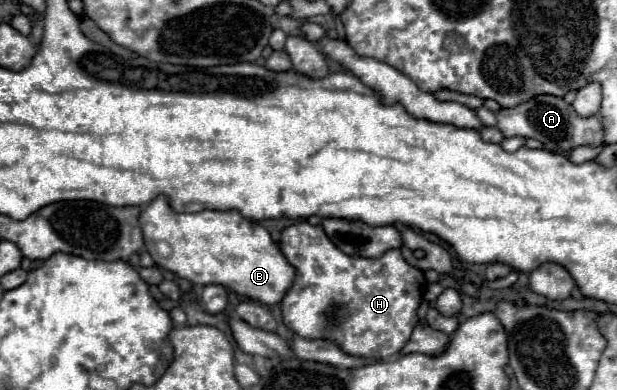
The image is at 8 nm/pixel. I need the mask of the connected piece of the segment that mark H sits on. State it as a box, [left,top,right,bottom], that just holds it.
[279,222,427,362]

